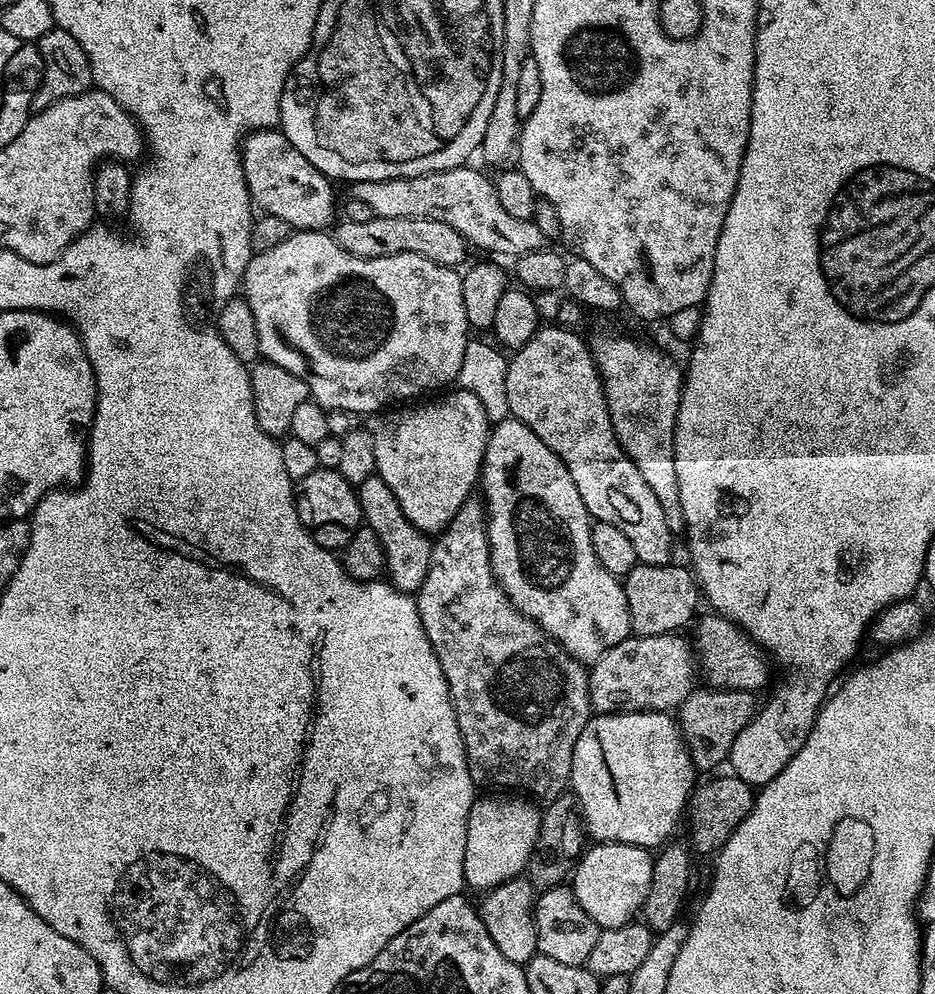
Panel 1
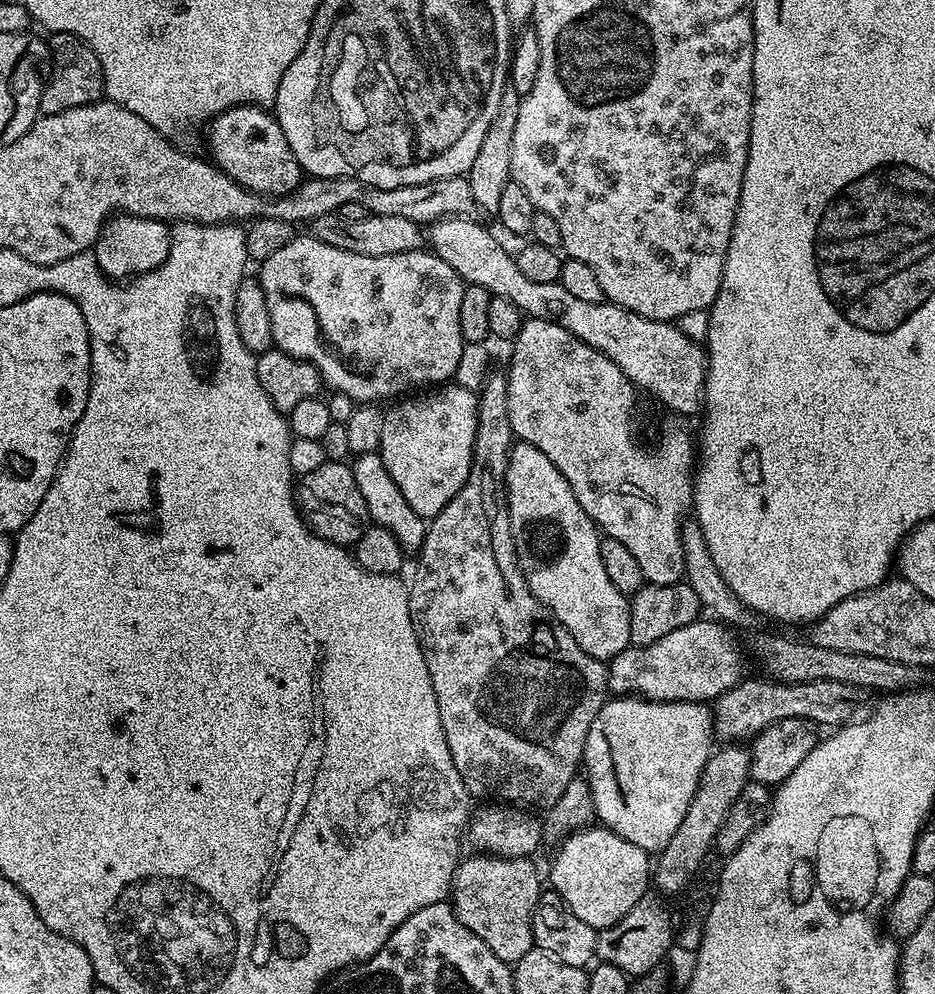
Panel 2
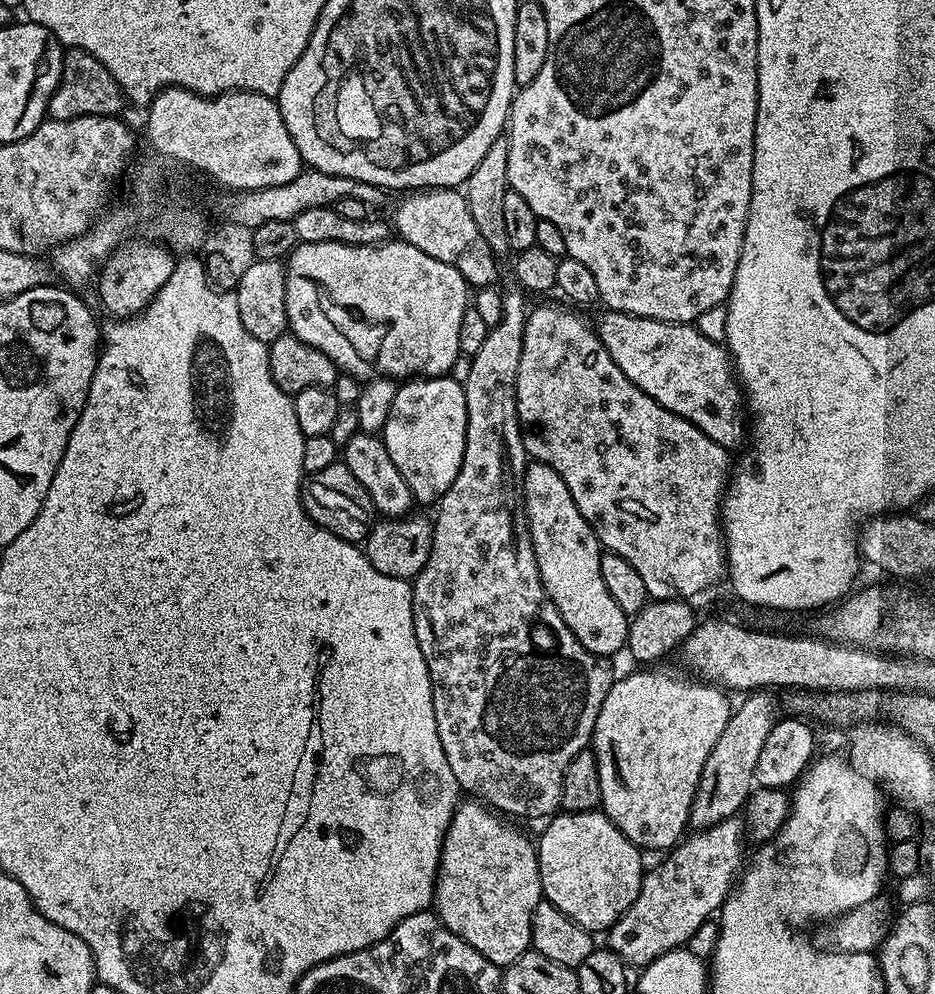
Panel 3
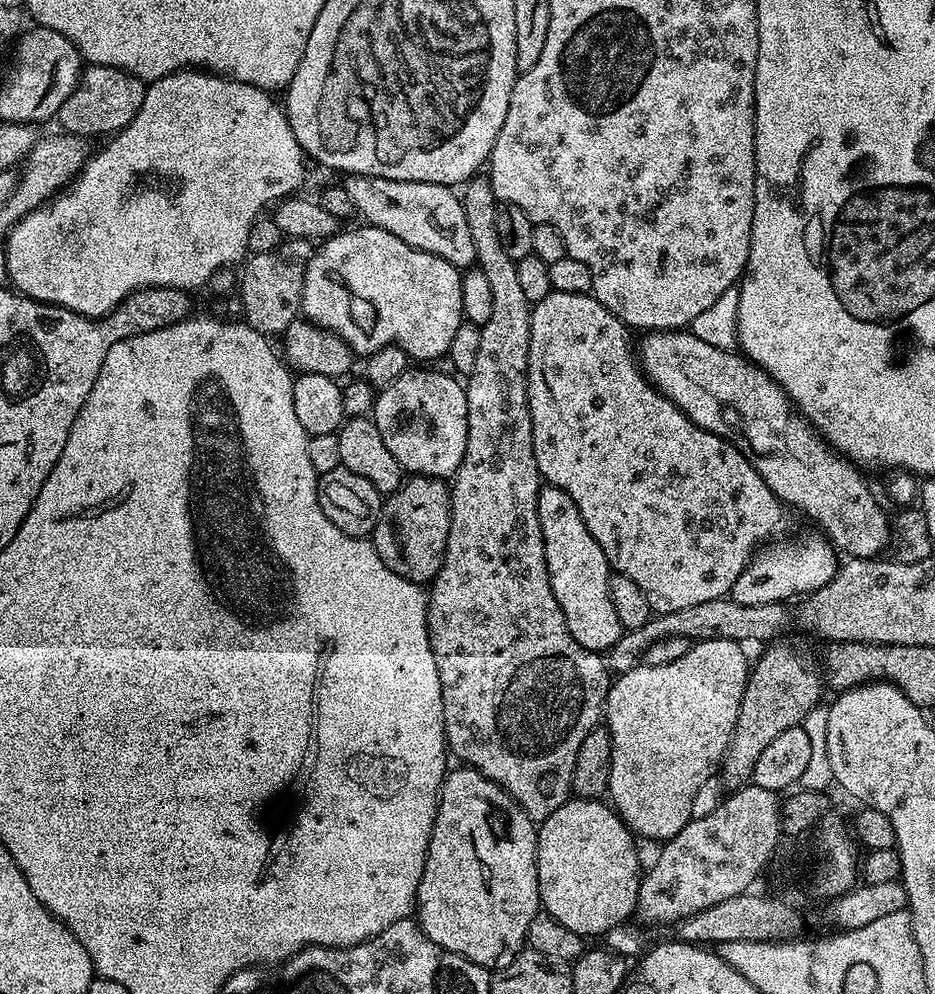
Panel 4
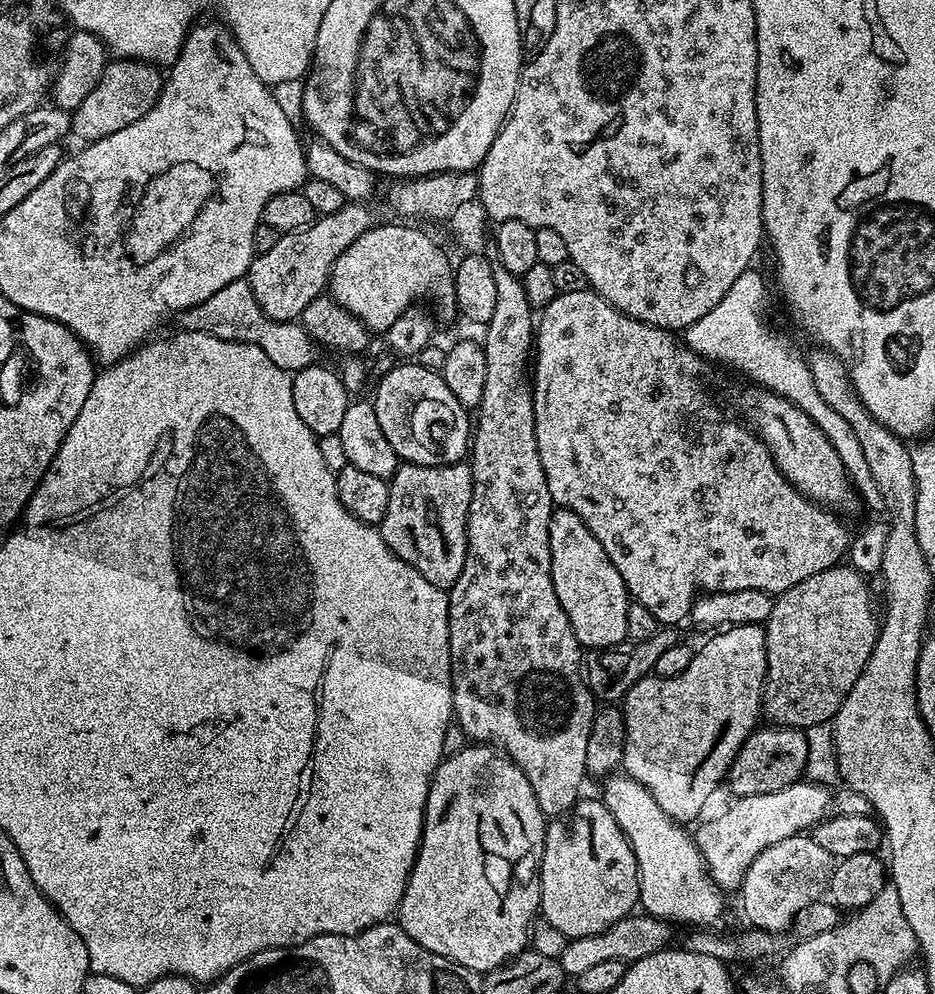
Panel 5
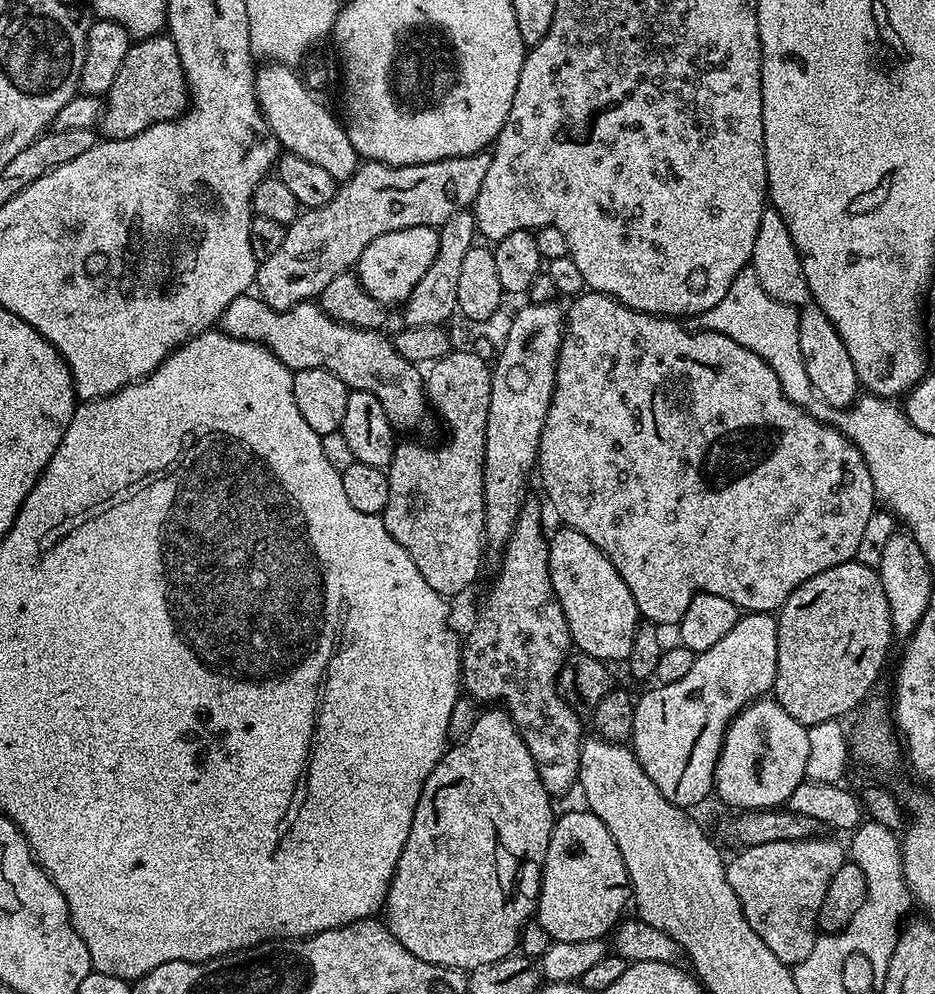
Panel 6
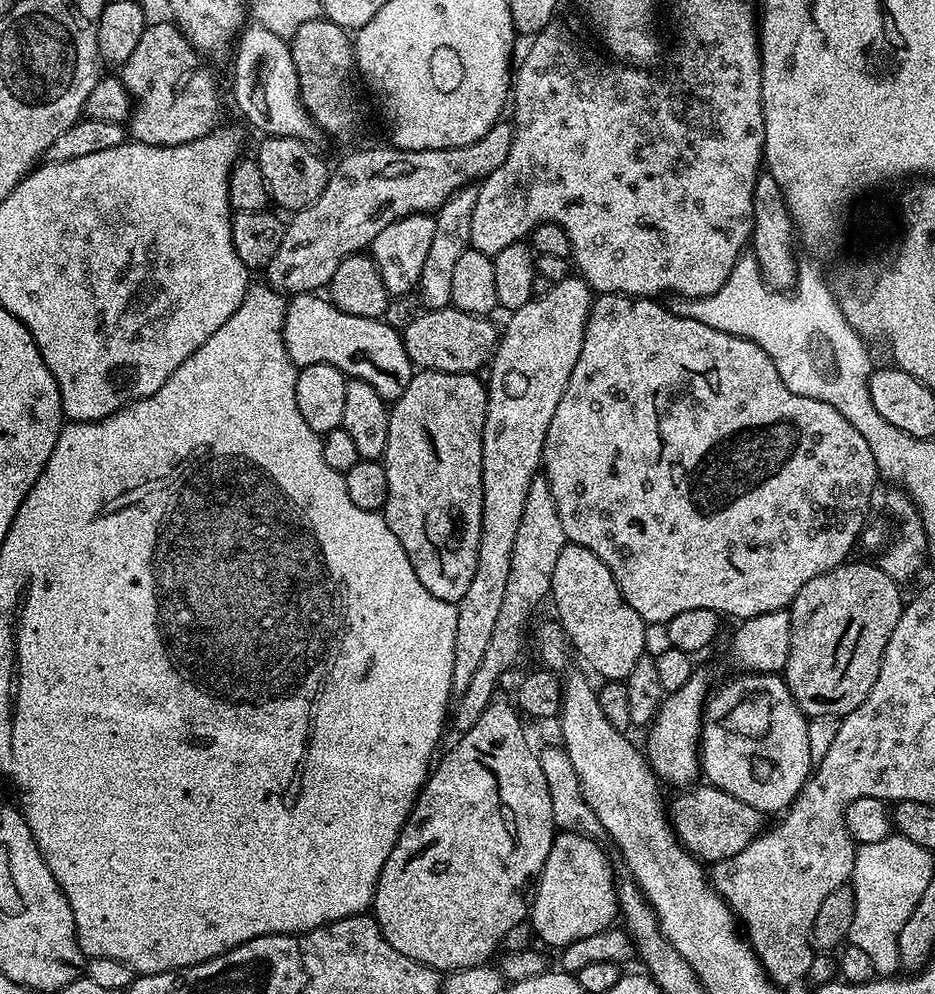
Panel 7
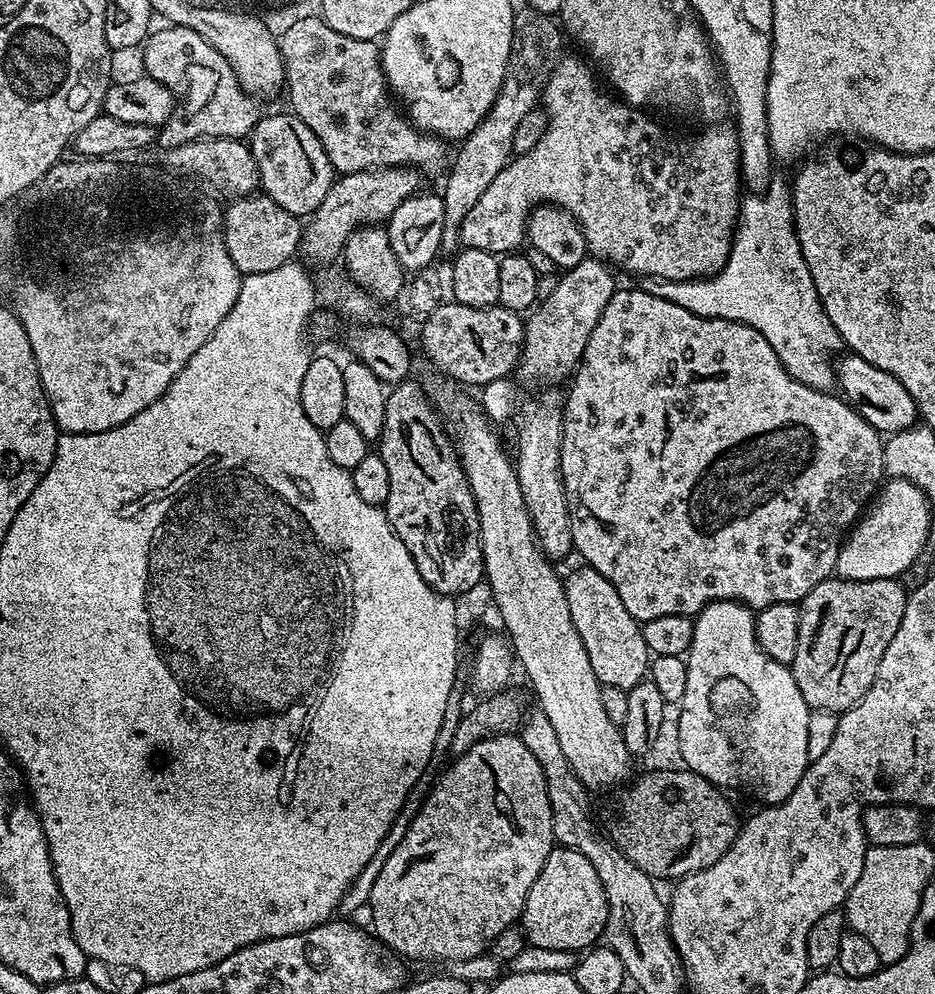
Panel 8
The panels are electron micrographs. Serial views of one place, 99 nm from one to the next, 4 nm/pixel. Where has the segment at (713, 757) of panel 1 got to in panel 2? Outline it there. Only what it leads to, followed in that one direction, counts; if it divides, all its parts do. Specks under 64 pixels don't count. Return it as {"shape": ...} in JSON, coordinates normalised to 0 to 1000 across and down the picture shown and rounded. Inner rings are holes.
{"shape":[[[812,682],[813,684],[793,683],[781,694],[773,696],[764,705],[764,736],[774,746],[796,746],[813,739],[826,728],[841,722],[867,724],[870,729],[890,728],[902,730],[912,723],[911,715],[919,706],[921,697],[905,686],[872,684],[857,688],[837,688],[834,684]]]}

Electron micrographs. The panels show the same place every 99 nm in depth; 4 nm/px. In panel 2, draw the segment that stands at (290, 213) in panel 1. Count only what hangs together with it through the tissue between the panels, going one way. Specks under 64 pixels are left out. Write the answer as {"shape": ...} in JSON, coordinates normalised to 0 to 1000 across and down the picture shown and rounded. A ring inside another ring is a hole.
{"shape":[[[277,107],[247,109],[230,118],[225,128],[222,149],[227,152],[226,160],[253,185],[283,199],[304,197],[320,187],[323,180],[321,164],[314,159],[314,151],[310,151],[310,143],[306,143],[302,127],[290,112]]]}

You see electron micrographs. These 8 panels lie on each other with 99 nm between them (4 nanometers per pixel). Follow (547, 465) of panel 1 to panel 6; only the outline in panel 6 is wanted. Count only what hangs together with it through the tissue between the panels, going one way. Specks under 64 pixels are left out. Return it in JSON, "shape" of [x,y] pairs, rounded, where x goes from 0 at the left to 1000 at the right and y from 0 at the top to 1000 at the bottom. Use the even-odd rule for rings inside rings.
{"shape":[[[599,529],[595,536],[589,536],[586,544],[586,568],[588,586],[605,618],[613,649],[637,664],[671,665],[687,621],[678,606],[678,598],[674,598],[674,590],[665,586],[665,577],[657,573],[650,558],[640,553],[640,549],[635,549],[627,537]]]}

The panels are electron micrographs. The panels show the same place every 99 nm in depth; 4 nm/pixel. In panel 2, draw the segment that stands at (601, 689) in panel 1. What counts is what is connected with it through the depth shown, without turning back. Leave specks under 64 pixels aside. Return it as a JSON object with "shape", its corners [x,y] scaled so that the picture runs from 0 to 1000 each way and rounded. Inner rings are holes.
{"shape":[[[747,622],[729,630],[729,634],[712,638],[712,642],[704,642],[704,646],[674,650],[649,665],[651,697],[659,702],[678,700],[747,708],[764,706],[773,696],[790,688],[797,679],[796,660],[786,642],[773,627],[761,622],[753,623]]]}

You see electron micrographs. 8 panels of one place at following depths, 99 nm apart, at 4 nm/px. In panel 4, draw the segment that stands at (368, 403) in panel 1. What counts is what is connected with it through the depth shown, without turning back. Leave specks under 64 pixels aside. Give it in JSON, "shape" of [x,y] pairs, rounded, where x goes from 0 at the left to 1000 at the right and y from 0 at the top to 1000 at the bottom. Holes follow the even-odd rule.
{"shape":[[[384,227],[373,233],[360,232],[335,253],[325,270],[321,312],[324,321],[344,328],[376,349],[382,359],[393,360],[399,354],[422,346],[442,363],[461,364],[479,356],[490,328],[497,325],[494,312],[493,271],[459,254],[434,247],[417,231]]]}

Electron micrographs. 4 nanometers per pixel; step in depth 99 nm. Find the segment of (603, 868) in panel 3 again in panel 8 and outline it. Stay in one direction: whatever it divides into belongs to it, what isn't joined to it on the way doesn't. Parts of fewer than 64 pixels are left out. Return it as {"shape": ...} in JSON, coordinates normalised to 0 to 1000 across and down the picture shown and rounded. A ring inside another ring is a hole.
{"shape":[[[591,852],[563,903],[558,933],[564,949],[581,955],[619,959],[645,943],[649,923],[648,895],[644,895],[640,875],[631,871],[627,859],[618,859],[613,853]]]}

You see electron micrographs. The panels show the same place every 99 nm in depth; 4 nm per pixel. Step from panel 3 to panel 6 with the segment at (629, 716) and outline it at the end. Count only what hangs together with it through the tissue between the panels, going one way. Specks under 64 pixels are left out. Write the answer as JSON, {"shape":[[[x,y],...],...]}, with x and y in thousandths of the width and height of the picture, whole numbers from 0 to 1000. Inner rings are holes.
{"shape":[[[802,616],[768,646],[756,649],[725,686],[702,688],[679,705],[674,752],[695,787],[711,803],[740,815],[764,797],[766,768],[779,729],[795,712],[826,696],[832,674],[830,620]]]}

